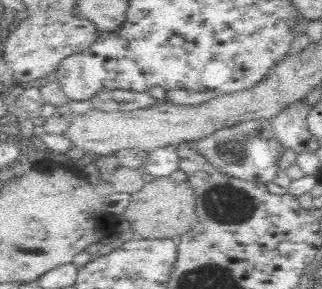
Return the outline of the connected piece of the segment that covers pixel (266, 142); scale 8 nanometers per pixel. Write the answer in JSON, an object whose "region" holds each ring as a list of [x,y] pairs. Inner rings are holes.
{"region":[[[252,120],[220,128],[209,136],[191,141],[191,147],[203,154],[211,164],[223,174],[239,180],[267,184],[280,171],[277,167],[283,154],[283,146],[273,132],[271,120]]]}

